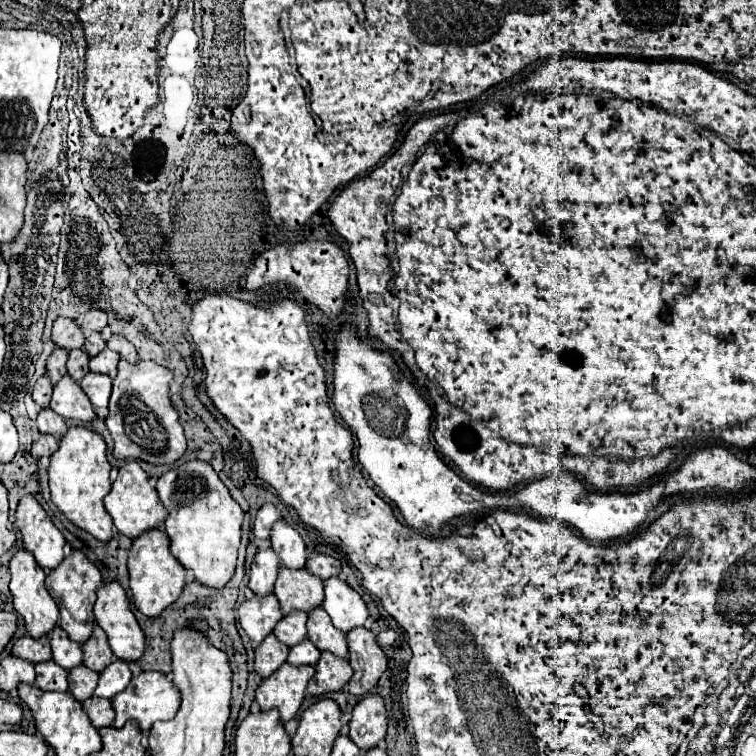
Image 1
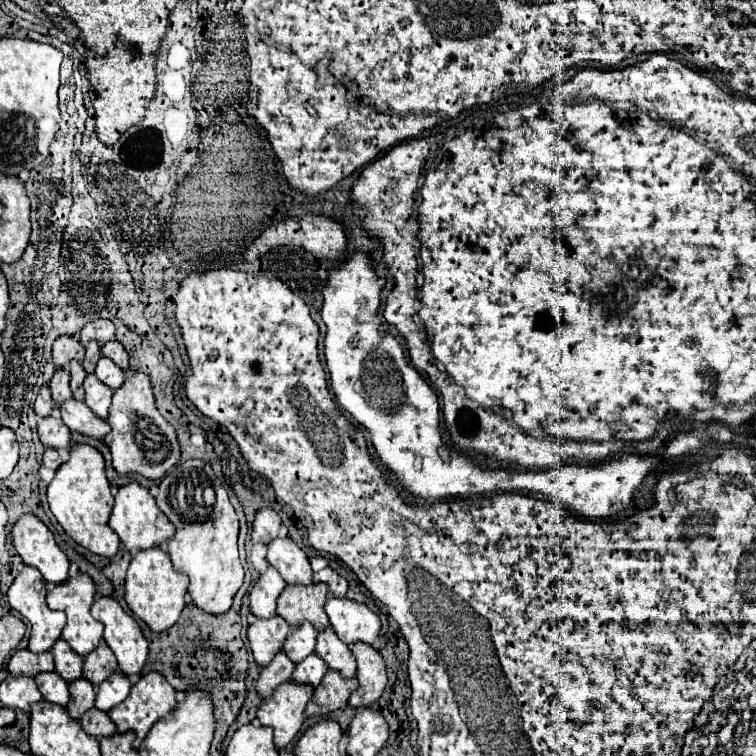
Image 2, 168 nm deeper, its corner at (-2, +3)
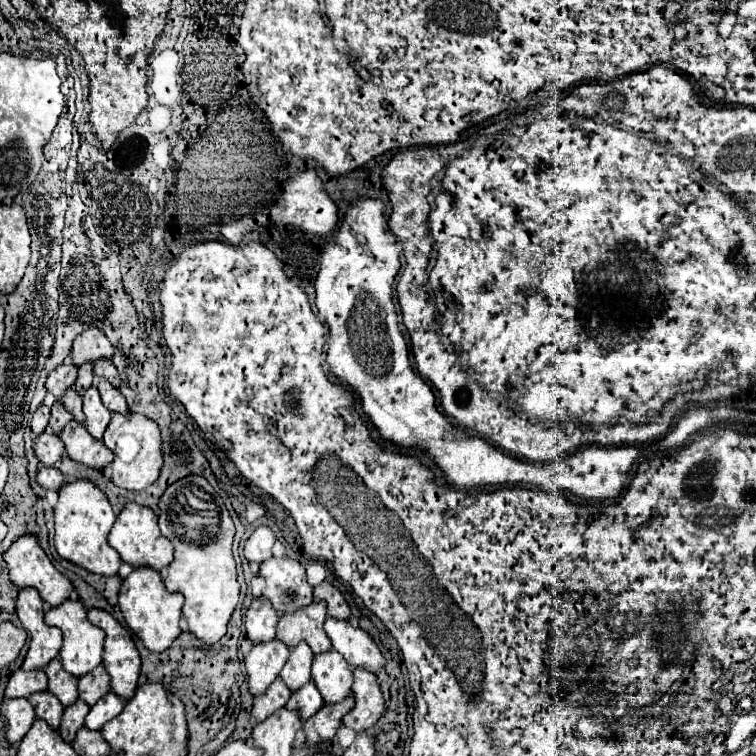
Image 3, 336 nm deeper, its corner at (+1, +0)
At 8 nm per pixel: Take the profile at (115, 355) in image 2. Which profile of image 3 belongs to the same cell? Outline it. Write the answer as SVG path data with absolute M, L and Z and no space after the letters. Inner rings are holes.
M98 359L94 361L94 375L98 377L106 377L110 383L114 383L116 387L120 385L120 377L118 377L118 369L116 365L112 363L112 359Z

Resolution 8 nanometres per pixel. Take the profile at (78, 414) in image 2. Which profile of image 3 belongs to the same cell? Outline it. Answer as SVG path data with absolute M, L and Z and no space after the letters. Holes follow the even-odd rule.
M70 421L70 425L66 425L66 429L62 429L60 439L66 445L66 455L84 465L102 469L104 465L108 465L112 461L112 453L110 453L110 449L106 449L104 441L94 439L84 427L86 425L82 425L78 421Z

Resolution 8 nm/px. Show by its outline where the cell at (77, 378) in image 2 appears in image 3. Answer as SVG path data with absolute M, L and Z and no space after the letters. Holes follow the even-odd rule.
M74 387L66 389L66 397L62 397L62 403L66 405L66 409L72 413L72 417L76 421L84 421L84 413L82 413L82 397L78 393L74 393Z

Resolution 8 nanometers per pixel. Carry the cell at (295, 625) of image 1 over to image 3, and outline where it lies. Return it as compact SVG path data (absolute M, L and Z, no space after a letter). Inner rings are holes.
M306 641L302 645L296 645L294 649L290 649L290 657L286 661L286 665L282 667L282 681L286 681L290 691L300 689L306 681L310 681L310 665L312 665L312 649L306 645Z

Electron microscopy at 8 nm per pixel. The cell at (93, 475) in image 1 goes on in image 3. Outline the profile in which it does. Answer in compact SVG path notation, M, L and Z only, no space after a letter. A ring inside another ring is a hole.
M76 479L72 483L62 485L54 507L54 521L56 521L54 547L60 557L98 575L118 573L120 557L118 551L112 549L108 543L108 533L116 521L116 513L108 497L90 479Z

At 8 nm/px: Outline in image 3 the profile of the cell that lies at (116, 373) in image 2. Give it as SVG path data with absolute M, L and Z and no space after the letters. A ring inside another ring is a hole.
M98 381L98 391L102 395L102 401L104 405L110 409L110 411L118 411L118 413L126 413L128 405L126 405L126 399L124 395L120 393L118 387L110 385L110 381Z

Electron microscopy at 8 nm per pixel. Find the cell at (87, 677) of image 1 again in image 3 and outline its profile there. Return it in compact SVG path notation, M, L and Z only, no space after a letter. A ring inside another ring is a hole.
M82 699L74 701L74 705L66 707L64 709L64 715L62 715L62 723L60 723L60 735L64 737L64 741L72 743L74 737L76 737L76 731L84 725L84 717L88 715L90 711L90 705L86 705Z

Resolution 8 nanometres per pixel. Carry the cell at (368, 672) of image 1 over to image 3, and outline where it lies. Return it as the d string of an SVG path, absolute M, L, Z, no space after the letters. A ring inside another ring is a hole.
M352 669L354 685L352 693L356 699L354 709L346 713L342 723L354 731L368 731L384 711L384 697L378 679L368 669Z

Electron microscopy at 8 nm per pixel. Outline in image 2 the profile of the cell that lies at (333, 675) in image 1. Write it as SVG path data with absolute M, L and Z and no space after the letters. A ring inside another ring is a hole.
M327 670L321 686L315 690L307 704L307 716L327 716L347 704L349 696L357 690L357 678L341 678Z

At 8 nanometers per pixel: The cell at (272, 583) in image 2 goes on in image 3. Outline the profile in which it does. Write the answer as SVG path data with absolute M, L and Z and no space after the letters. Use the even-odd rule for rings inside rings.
M256 597L252 599L248 611L246 611L246 635L254 643L260 641L270 641L276 637L276 623L278 623L278 613L274 613L274 607L266 597Z

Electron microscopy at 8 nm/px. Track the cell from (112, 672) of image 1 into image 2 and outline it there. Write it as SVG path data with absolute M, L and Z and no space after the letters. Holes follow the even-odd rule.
M113 672L111 678L97 688L95 708L101 712L109 712L113 706L121 704L129 696L129 690L131 690L131 684L125 678L125 674Z

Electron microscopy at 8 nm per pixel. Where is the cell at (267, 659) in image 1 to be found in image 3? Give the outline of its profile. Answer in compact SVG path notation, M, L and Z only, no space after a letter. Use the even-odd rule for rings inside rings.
M276 677L274 685L270 685L270 689L266 689L266 693L262 693L262 697L254 697L252 719L254 721L264 721L276 709L284 707L288 697L290 697L290 689L286 689L284 681L280 677Z

